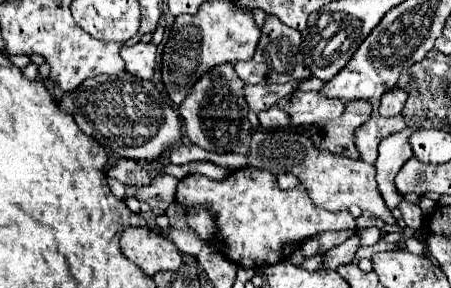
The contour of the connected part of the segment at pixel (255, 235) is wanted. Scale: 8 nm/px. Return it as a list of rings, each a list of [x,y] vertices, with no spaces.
[[[259,168],[233,170],[223,180],[209,180],[201,174],[183,178],[177,186],[177,206],[183,214],[205,208],[215,220],[215,234],[211,244],[227,260],[245,268],[271,266],[287,260],[307,238],[329,230],[355,230],[351,212],[329,212],[319,208],[309,198],[303,184],[291,190],[283,190],[277,184],[275,174]]]

